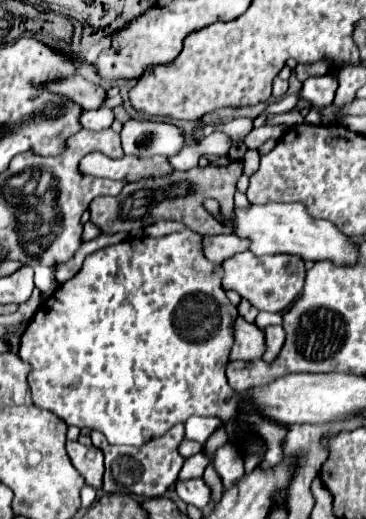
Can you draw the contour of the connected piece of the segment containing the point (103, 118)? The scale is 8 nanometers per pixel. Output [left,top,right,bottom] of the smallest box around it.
[80,109,114,131]

